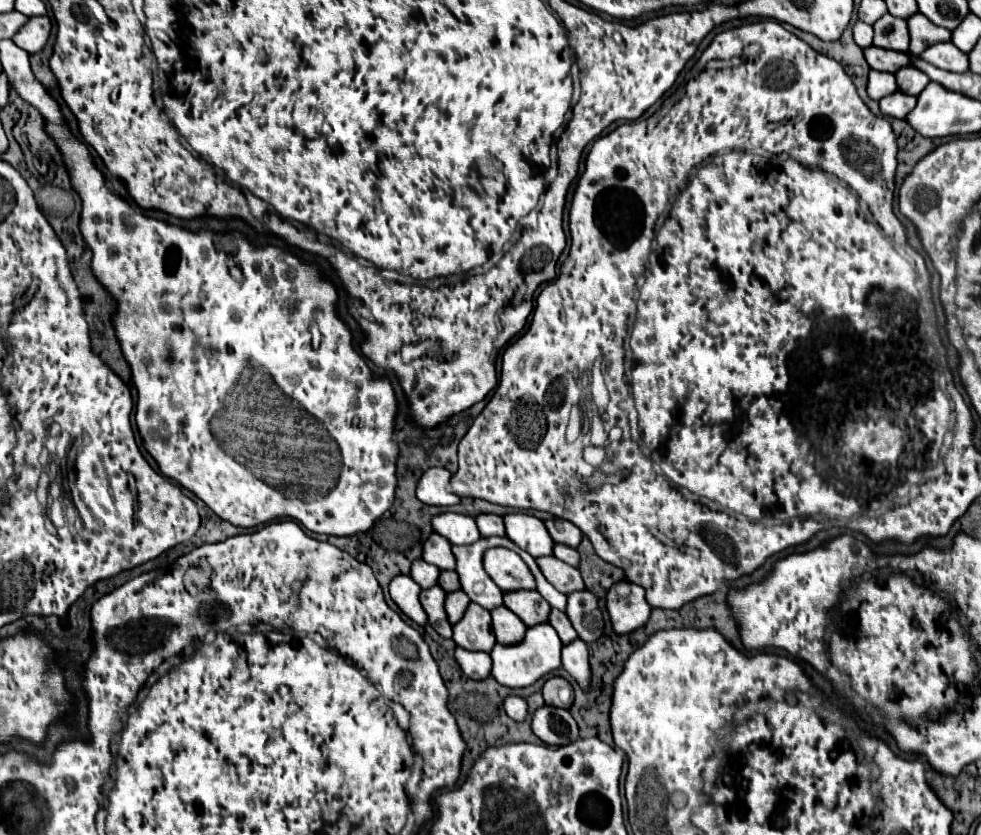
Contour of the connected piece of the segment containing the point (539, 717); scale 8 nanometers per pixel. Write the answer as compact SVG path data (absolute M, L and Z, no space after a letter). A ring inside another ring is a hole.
M542 706L534 712L532 730L542 742L550 746L572 744L580 738L580 730L572 714L564 708L554 706Z

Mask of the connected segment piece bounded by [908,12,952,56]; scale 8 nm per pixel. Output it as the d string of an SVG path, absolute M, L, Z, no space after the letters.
M920 12L908 18L908 28L910 28L910 52L914 56L920 56L932 44L952 40L950 36L952 32L936 28L936 24L932 24L926 16L920 16Z

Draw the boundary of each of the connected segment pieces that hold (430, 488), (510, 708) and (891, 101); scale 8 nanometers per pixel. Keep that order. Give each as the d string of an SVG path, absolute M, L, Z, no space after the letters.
M446 468L426 470L418 482L416 496L424 500L424 504L430 504L430 502L458 502L460 504L460 496L448 492L450 476L452 474Z
M508 696L508 698L504 700L504 710L506 710L506 714L508 714L512 720L516 720L516 722L522 722L522 720L528 716L528 704L526 704L526 700L520 698L520 696Z
M900 90L880 100L882 114L884 116L892 116L892 118L900 118L900 120L904 120L914 106L916 106L916 96L904 94Z

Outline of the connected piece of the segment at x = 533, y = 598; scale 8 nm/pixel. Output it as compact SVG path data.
M516 590L504 594L504 606L510 608L528 628L536 624L548 624L548 612L552 610L550 604L532 590Z

